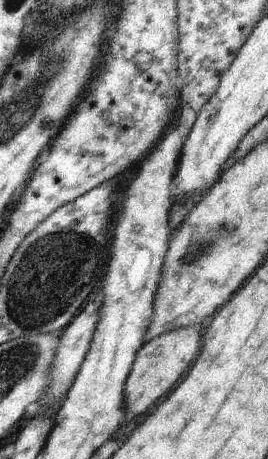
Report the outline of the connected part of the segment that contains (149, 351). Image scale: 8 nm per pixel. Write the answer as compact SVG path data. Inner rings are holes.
M187 326L172 329L169 333L163 333L151 341L147 341L135 353L135 359L130 373L127 375L123 395L127 405L127 415L135 417L145 413L157 399L161 399L169 389L175 387L175 383L181 379L183 371L189 368L199 353L198 327Z

